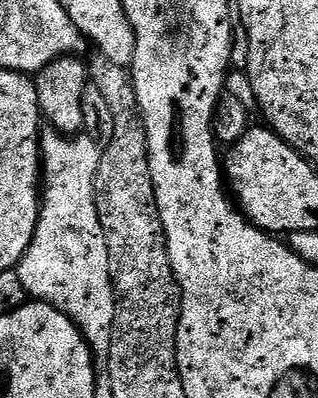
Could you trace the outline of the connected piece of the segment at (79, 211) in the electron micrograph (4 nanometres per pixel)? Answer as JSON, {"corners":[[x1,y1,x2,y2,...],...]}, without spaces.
{"corners":[[47,131,41,137,41,204,39,222,31,246,17,266,21,283,25,283,28,298,44,301,61,311,79,328,91,346,96,362,106,362,111,354,113,323,117,312,115,285,111,281,109,247,95,202,95,176,101,156,101,146,86,135,64,135]]}

